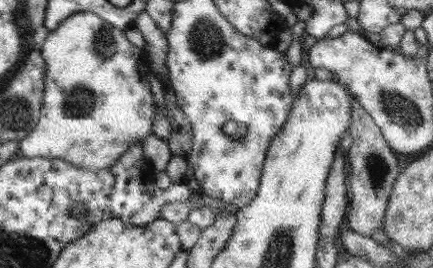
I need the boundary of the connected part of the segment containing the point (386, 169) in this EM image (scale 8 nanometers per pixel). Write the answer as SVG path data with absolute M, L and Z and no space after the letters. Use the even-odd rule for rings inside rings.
M351 94L349 96L352 108L348 133L352 136L352 145L347 153L348 166L350 166L348 184L352 195L349 202L351 209L348 212L347 228L362 236L372 237L383 226L391 190L402 169L398 167L398 160L394 157L395 152L388 146L387 140L373 118Z

